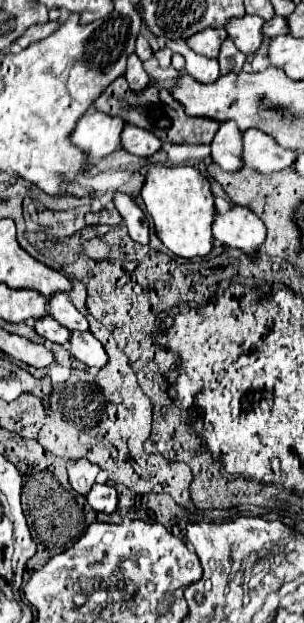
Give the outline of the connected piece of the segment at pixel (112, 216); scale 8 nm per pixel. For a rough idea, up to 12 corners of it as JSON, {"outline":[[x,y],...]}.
{"outline":[[116,209],[100,211],[98,223],[120,225],[122,217]]}

